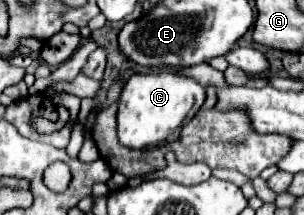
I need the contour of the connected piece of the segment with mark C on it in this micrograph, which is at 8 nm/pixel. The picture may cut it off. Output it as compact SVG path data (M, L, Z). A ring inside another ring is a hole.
M158 70L132 76L120 96L116 112L118 140L132 150L148 150L168 140L182 124L188 123L206 100L206 89L192 78L178 76L174 70Z

